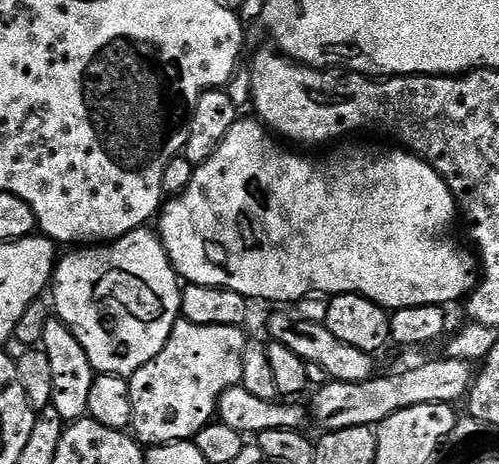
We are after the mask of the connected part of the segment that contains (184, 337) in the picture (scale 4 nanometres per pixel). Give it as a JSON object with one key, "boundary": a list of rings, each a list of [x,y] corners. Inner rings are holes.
{"boundary":[[[178,320],[173,327],[173,331],[169,335],[169,339],[165,343],[165,347],[155,356],[154,361],[145,363],[145,367],[138,369],[136,373],[132,373],[129,378],[129,395],[133,403],[133,415],[131,416],[130,432],[133,434],[136,442],[140,446],[150,447],[152,445],[172,445],[175,441],[189,441],[195,438],[206,425],[212,424],[213,418],[216,416],[219,408],[219,400],[225,391],[229,391],[233,386],[240,384],[243,379],[243,356],[245,355],[245,347],[249,343],[249,337],[243,334],[244,330],[240,327],[213,327],[212,325],[198,325],[197,323],[189,323],[185,320]]]}

